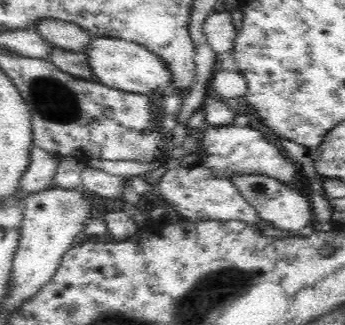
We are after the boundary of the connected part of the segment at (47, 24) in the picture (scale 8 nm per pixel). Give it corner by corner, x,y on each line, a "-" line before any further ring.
51,18
39,20
33,30
51,46
75,52
87,51
94,38
77,24

